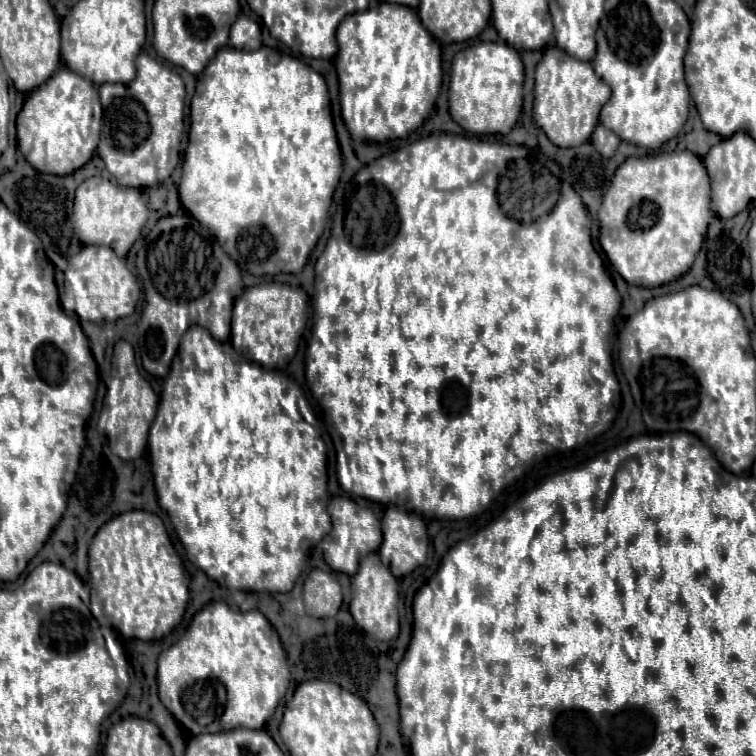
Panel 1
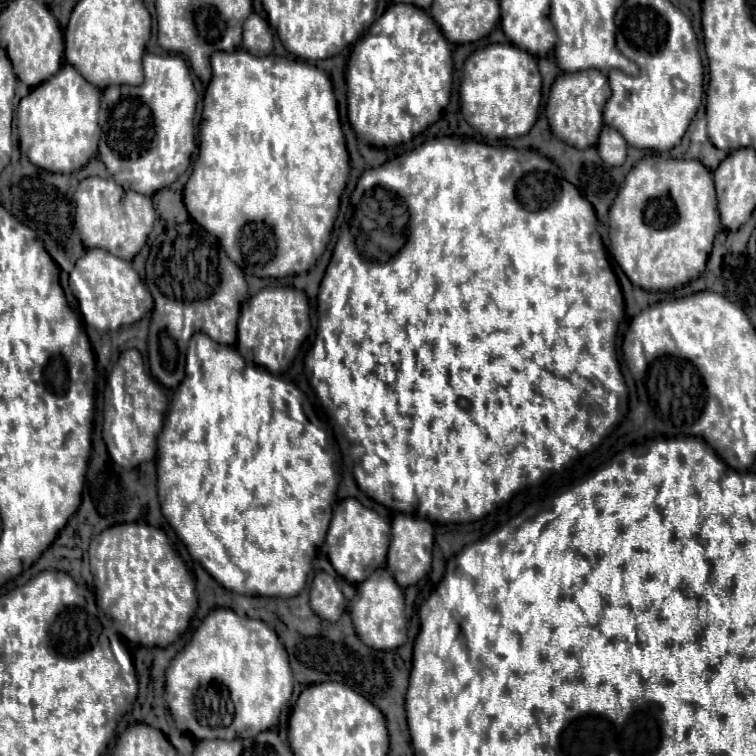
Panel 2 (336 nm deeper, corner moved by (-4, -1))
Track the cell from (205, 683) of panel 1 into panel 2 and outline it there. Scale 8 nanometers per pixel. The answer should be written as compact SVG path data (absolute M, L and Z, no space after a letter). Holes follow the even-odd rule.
M228 608L212 610L194 632L190 644L174 656L166 670L166 702L174 724L180 732L192 734L196 740L222 738L232 740L234 736L254 736L278 724L282 706L290 700L294 690L294 678L288 664L286 650L278 640L276 632L262 620L240 618Z

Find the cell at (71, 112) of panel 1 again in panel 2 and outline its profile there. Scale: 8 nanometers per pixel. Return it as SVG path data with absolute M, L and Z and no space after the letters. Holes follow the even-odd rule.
M64 64L56 76L36 86L18 106L20 150L28 160L48 172L76 172L98 152L101 135L100 90L92 86L70 64Z

